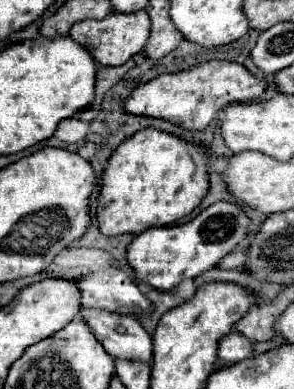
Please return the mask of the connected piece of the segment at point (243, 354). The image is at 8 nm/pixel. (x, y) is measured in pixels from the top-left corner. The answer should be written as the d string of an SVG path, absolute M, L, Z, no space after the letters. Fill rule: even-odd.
M232 331L218 341L218 357L224 359L226 363L238 363L238 361L250 359L254 357L252 343L244 335Z

